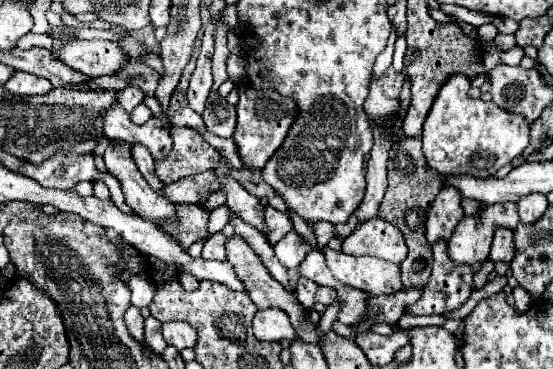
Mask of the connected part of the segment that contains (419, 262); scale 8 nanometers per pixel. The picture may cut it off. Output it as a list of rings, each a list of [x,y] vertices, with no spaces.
[[[421,136],[401,138],[389,150],[387,170],[389,170],[389,186],[387,186],[385,198],[383,198],[381,206],[379,206],[379,218],[395,224],[405,236],[405,244],[409,248],[409,254],[401,262],[403,290],[423,288],[429,282],[431,262],[433,262],[431,244],[425,238],[425,222],[427,222],[427,212],[429,212],[437,192],[443,188],[443,178],[437,176],[437,172],[433,172],[427,166],[425,156],[421,152]]]

